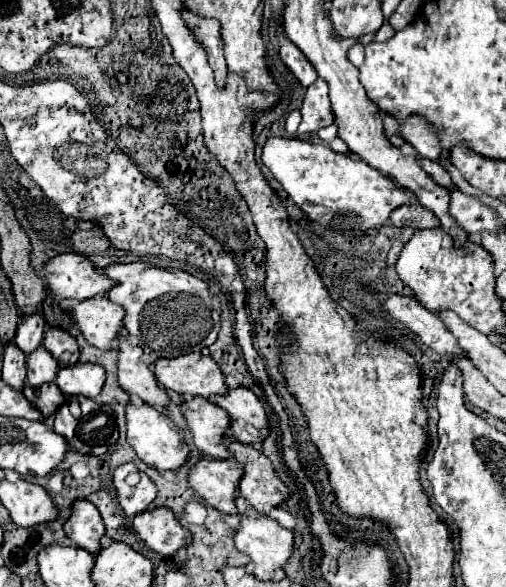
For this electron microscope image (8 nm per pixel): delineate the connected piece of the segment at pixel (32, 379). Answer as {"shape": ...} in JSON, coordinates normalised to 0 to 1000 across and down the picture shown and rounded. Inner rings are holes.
{"shape":[[[85,589],[53,606],[53,654],[65,661],[85,658],[89,651],[105,651],[113,630],[113,613]]]}

